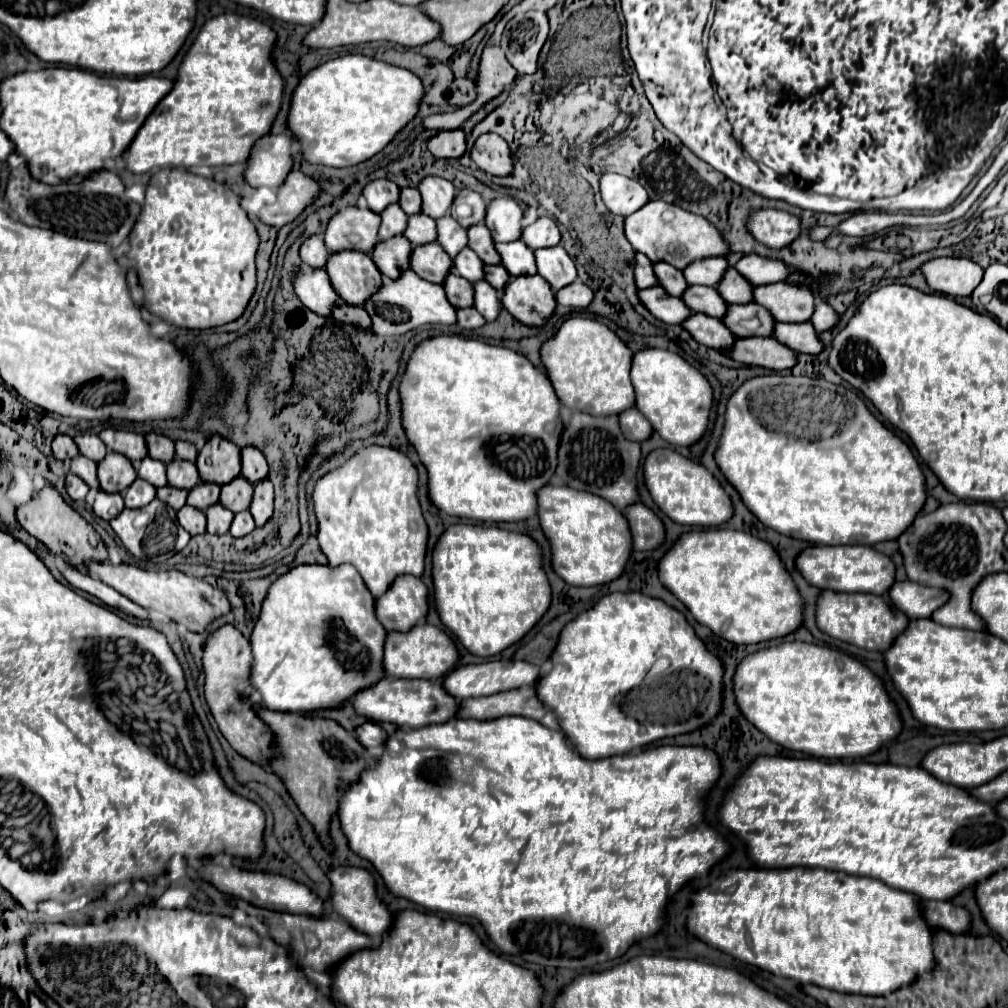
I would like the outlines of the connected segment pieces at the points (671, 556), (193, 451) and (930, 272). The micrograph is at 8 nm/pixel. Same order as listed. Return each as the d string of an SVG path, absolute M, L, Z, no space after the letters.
M700 530L684 534L660 560L658 574L662 584L674 592L696 616L700 624L712 628L714 634L734 644L760 644L784 638L804 624L804 598L778 550L752 534L738 530Z
M176 442L176 458L188 460L188 462L196 462L198 458L198 448L190 442Z
M936 258L926 262L920 272L926 276L930 288L934 288L936 292L942 292L946 296L970 296L974 292L974 288L980 284L982 280L982 268L978 264L974 264L968 258Z

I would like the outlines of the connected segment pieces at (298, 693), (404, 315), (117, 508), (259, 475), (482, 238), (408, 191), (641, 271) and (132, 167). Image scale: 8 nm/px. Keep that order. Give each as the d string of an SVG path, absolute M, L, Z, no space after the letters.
M350 564L298 566L278 578L250 638L254 652L250 680L264 706L274 712L340 710L354 692L384 680L382 644L388 630L374 616L374 600Z
M404 270L398 280L384 278L382 288L364 304L364 310L370 314L378 336L400 336L424 324L456 324L456 308L448 302L444 288L422 280L412 270Z
M98 492L96 500L94 500L94 512L96 516L100 516L102 520L112 520L114 516L118 516L124 510L124 500L120 494L108 494L108 492Z
M242 448L242 476L252 484L268 478L268 462L258 448Z
M476 224L468 230L468 246L486 262L486 264L500 264L500 256L494 248L494 240L486 224Z
M402 188L398 204L408 216L410 214L420 214L422 212L422 196L420 196L418 188Z
M636 254L636 284L638 288L652 288L658 284L658 278L654 274L654 264L650 262L650 258L646 258L644 254Z
M222 14L208 20L200 30L194 46L188 50L172 92L148 116L148 120L132 140L128 152L124 154L126 168L130 172L144 174L152 168L162 166L192 168L246 162L260 136L270 134L272 122L282 108L286 80L274 64L276 42L278 34L256 18Z

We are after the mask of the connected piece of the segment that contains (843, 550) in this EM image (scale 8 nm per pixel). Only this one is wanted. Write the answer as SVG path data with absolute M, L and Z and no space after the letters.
M812 546L800 552L796 566L810 584L834 592L886 594L896 580L896 564L870 546Z

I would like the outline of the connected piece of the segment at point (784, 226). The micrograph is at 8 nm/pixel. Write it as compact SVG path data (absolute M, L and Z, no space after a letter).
M758 210L750 214L748 230L762 244L782 248L792 244L794 238L798 238L800 222L796 216L780 210Z

